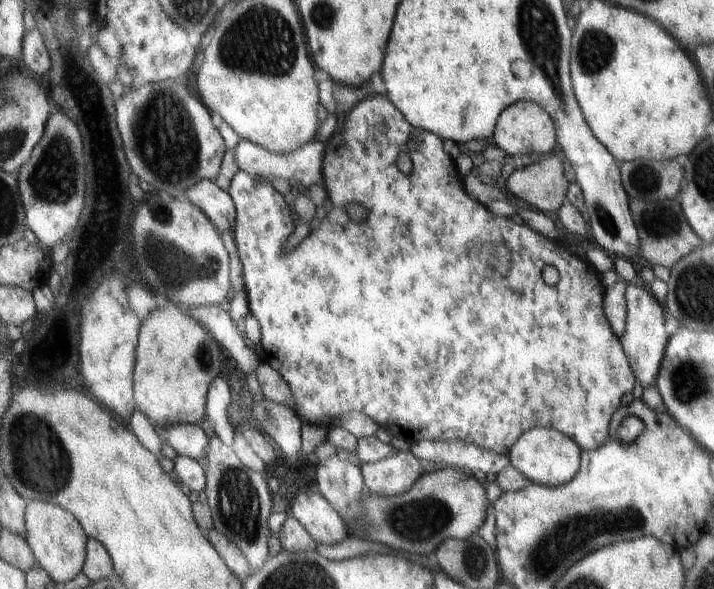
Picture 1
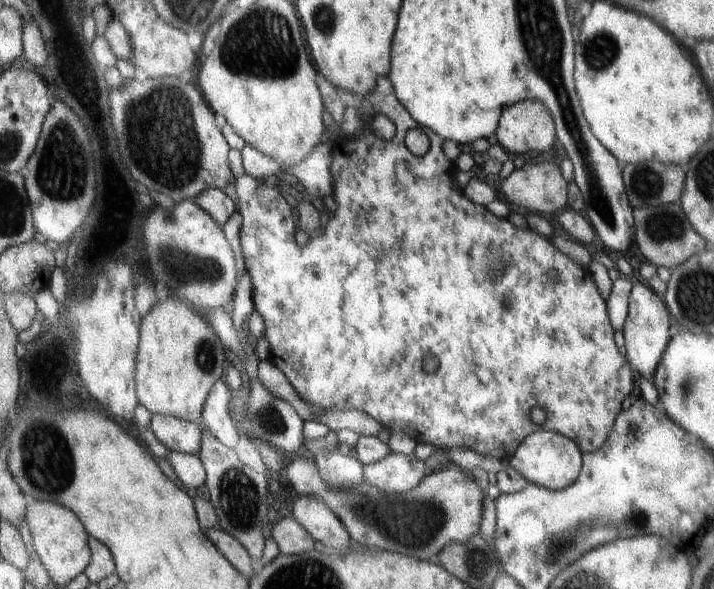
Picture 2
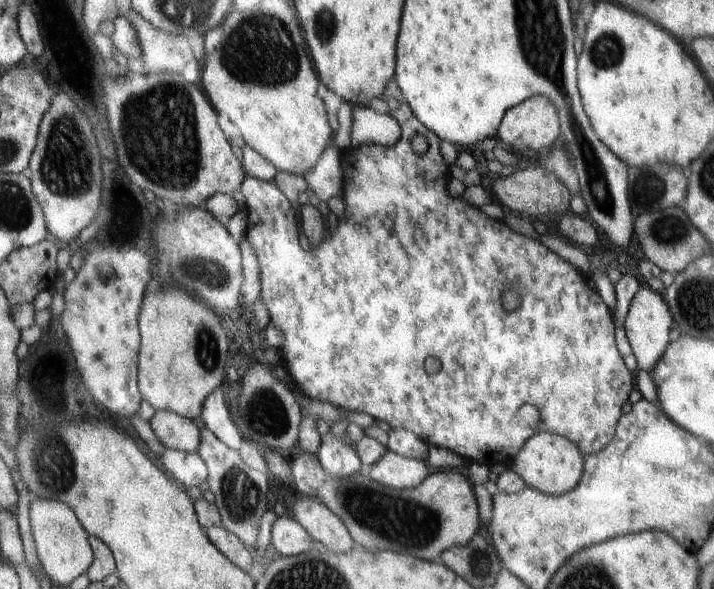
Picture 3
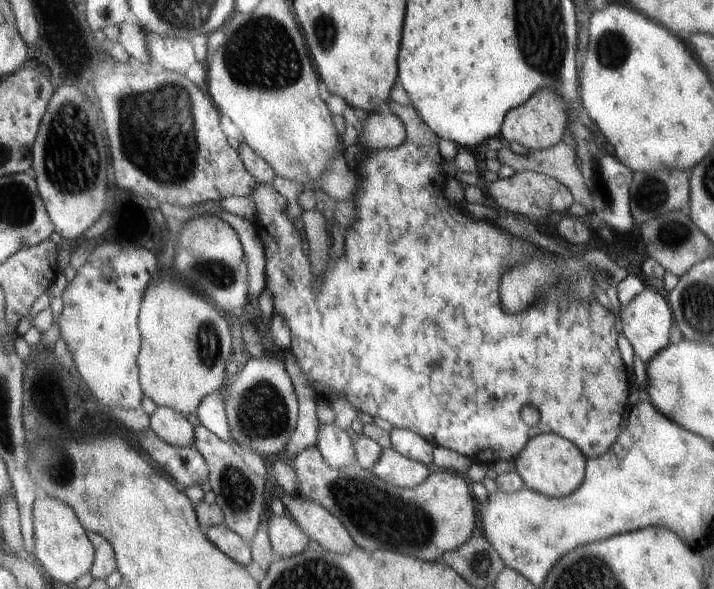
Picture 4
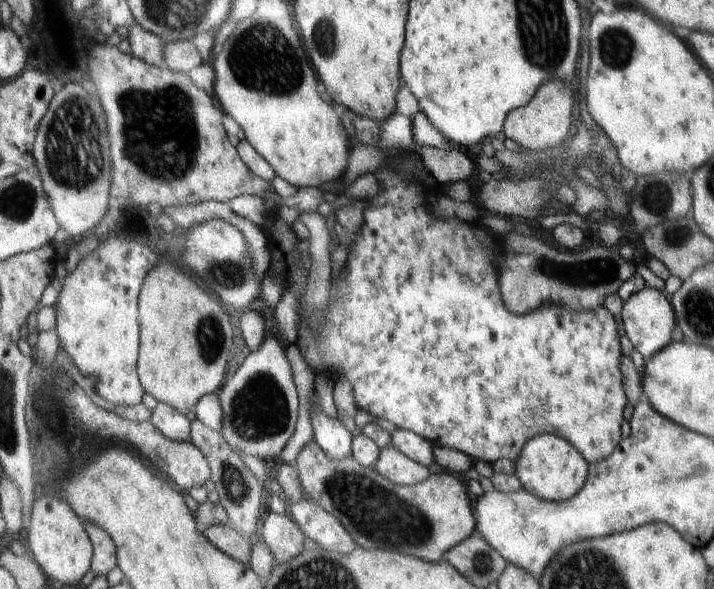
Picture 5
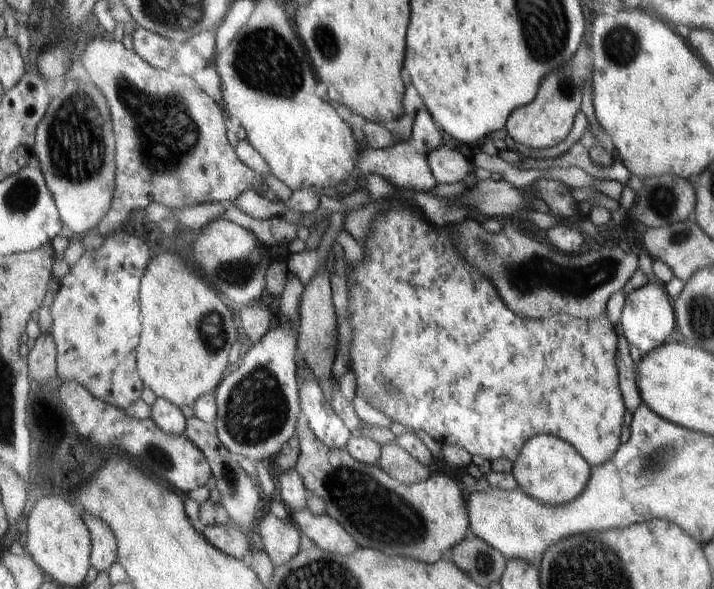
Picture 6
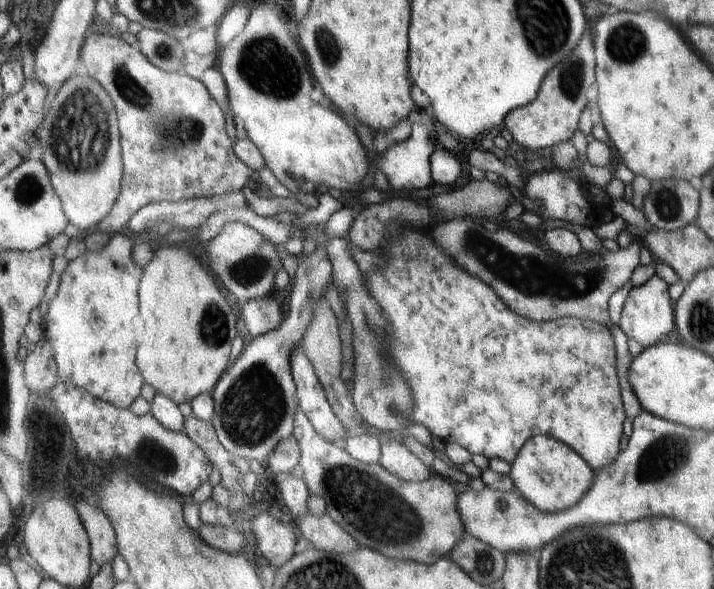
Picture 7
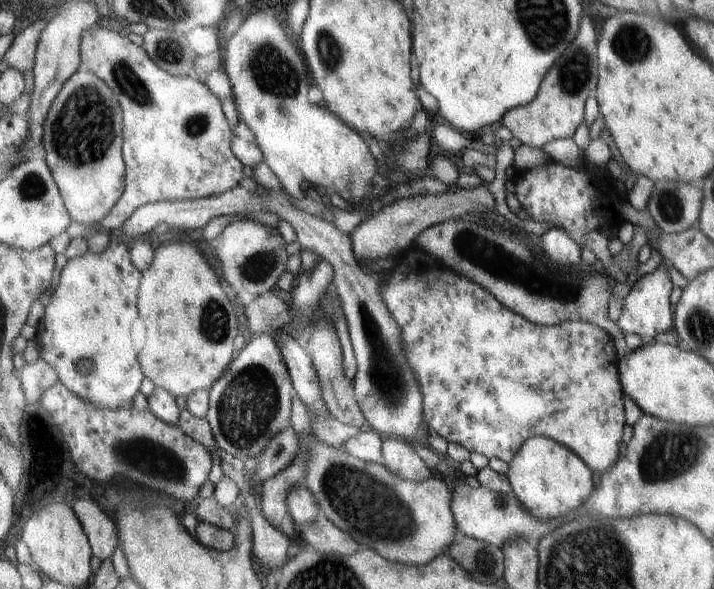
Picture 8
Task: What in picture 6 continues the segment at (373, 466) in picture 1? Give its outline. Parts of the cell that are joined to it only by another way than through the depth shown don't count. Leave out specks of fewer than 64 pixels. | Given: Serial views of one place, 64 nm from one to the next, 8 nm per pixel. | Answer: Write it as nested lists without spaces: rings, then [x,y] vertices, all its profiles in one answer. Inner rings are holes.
[[[396,442],[382,446],[378,466],[403,484],[415,484],[427,480],[432,475],[428,466],[421,464],[409,452],[405,452]]]

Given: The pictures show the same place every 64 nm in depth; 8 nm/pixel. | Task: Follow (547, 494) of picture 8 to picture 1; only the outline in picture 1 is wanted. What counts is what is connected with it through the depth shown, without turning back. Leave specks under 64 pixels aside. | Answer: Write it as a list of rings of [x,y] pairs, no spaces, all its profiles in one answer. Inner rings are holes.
[[[531,428],[527,430],[517,444],[511,448],[512,465],[521,470],[533,483],[543,486],[563,486],[569,484],[581,468],[581,447],[575,439],[555,428]]]

